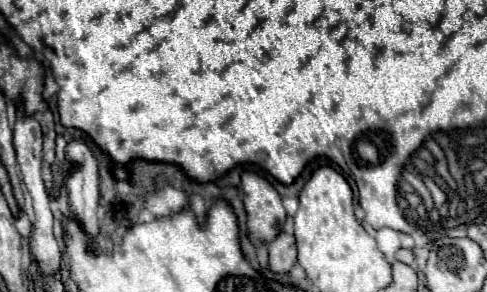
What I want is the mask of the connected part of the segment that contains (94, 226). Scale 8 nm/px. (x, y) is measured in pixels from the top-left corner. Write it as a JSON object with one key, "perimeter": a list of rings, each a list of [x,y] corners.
{"perimeter":[[[72,140],[66,146],[66,160],[76,168],[66,180],[68,210],[84,224],[92,242],[98,238],[98,160],[84,140]]]}

